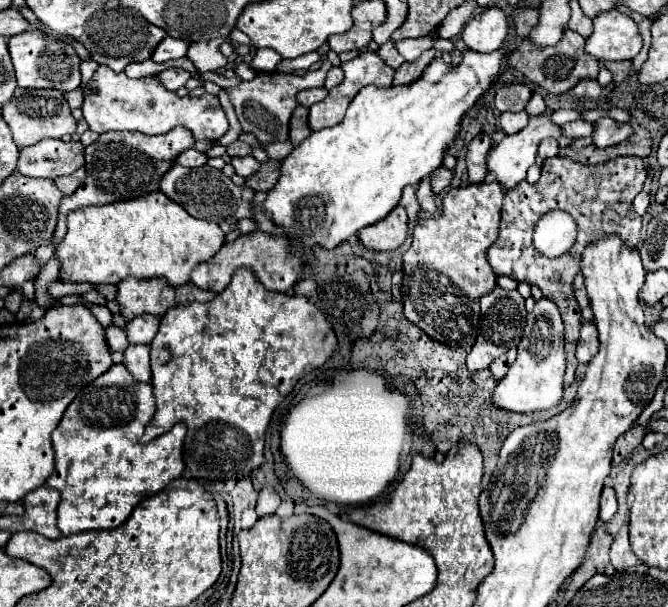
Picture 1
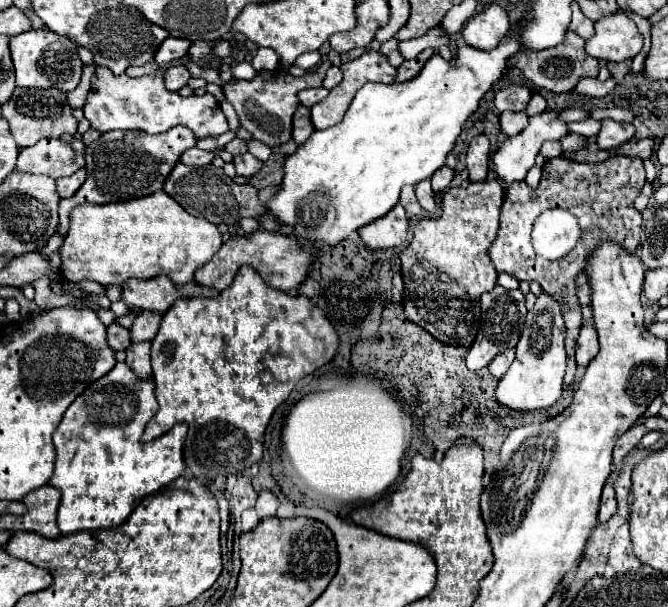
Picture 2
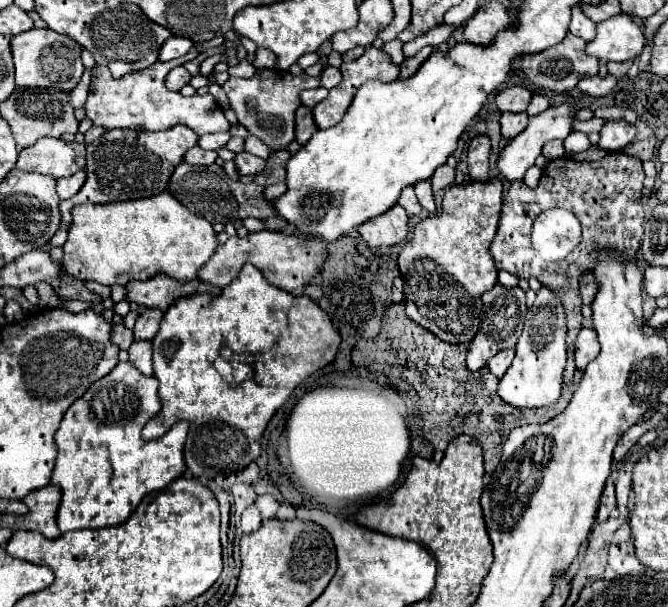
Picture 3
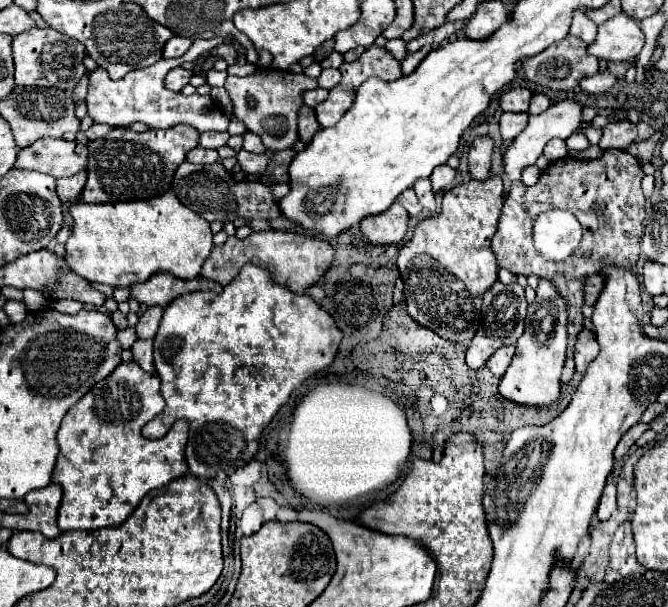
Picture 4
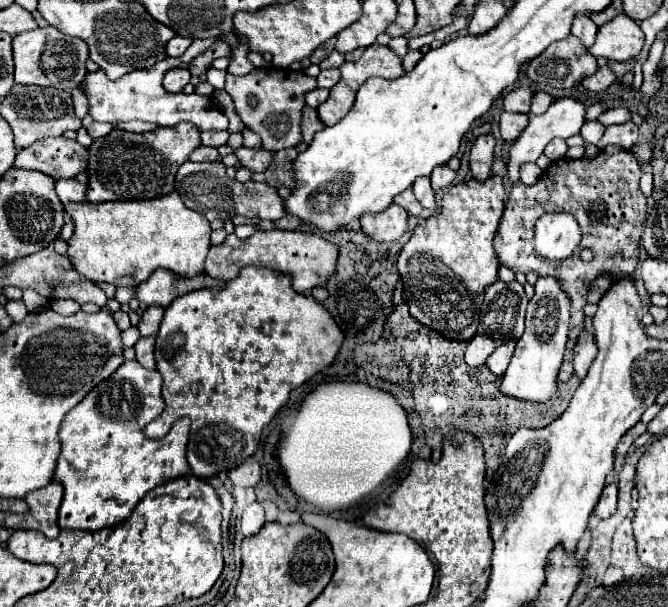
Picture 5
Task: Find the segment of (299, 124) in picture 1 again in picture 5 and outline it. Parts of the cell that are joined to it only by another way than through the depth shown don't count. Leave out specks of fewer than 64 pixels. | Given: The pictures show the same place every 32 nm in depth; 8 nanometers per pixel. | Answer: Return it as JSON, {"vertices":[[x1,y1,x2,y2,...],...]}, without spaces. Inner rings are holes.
{"vertices":[[306,106,306,108,302,110,302,114,304,114,304,116,302,116,302,134,304,134,304,142,308,144,308,142,314,138,314,134,320,132,320,130,324,130,326,126,324,126,324,122,320,120,316,108]]}

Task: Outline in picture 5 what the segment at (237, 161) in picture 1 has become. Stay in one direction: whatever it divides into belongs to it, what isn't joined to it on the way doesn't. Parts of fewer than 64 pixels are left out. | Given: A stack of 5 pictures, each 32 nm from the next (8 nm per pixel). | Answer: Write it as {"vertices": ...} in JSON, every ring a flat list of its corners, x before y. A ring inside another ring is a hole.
{"vertices":[[238,148,234,150,234,154,238,156,240,164,250,168,252,172,266,172,266,168,272,162,272,152,266,148]]}

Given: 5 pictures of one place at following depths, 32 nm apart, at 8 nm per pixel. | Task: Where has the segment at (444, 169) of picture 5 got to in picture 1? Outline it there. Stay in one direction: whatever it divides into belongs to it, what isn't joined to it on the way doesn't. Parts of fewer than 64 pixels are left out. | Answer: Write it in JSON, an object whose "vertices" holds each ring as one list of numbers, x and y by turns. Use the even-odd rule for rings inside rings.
{"vertices":[[442,166,440,170,432,172,430,182,432,182,432,190,434,190,434,194,444,192,444,190,450,186,450,182,452,182,452,170,448,170,446,166]]}

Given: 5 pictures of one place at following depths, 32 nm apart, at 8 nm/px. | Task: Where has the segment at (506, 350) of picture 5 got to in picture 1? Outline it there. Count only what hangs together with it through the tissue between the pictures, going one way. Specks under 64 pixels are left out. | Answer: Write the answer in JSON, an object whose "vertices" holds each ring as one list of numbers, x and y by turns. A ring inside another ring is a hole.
{"vertices":[[508,350,508,352,504,352,504,356,500,356,500,358,496,358,492,364,490,364,490,372,492,372,492,376,496,378,496,380,500,380,506,372,508,372,508,368,510,368,510,364,516,360,516,350]]}

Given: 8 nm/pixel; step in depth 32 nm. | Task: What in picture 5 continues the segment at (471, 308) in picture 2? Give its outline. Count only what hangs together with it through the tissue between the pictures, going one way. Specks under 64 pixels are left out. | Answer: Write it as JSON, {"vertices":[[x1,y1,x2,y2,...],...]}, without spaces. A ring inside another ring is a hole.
{"vertices":[[490,176,488,180,466,180,456,186,452,186,440,202,440,212,420,220,412,238,406,242,406,246,400,252,400,278,404,282,404,296,406,304,410,308,410,314,430,326,432,330,438,330,450,340,464,340,468,342,478,328,480,322,480,306,484,288,492,284,492,280,498,278,498,256,494,252,492,240,498,230,500,218,504,212,504,184,500,176]]}

